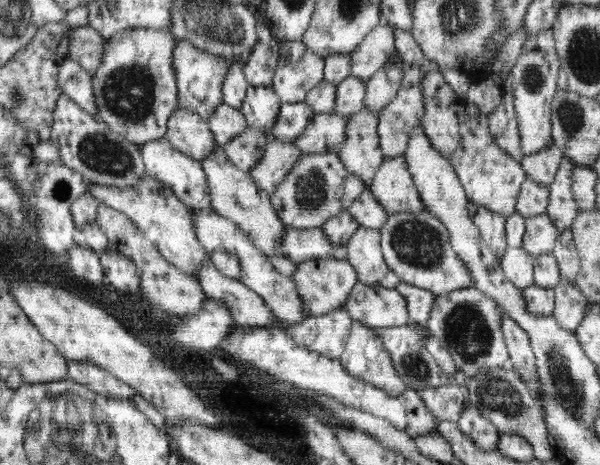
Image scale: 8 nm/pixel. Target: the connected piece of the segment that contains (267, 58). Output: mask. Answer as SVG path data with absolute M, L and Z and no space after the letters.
M272 37L258 40L248 57L241 62L244 75L250 86L272 86L277 66L279 40Z

